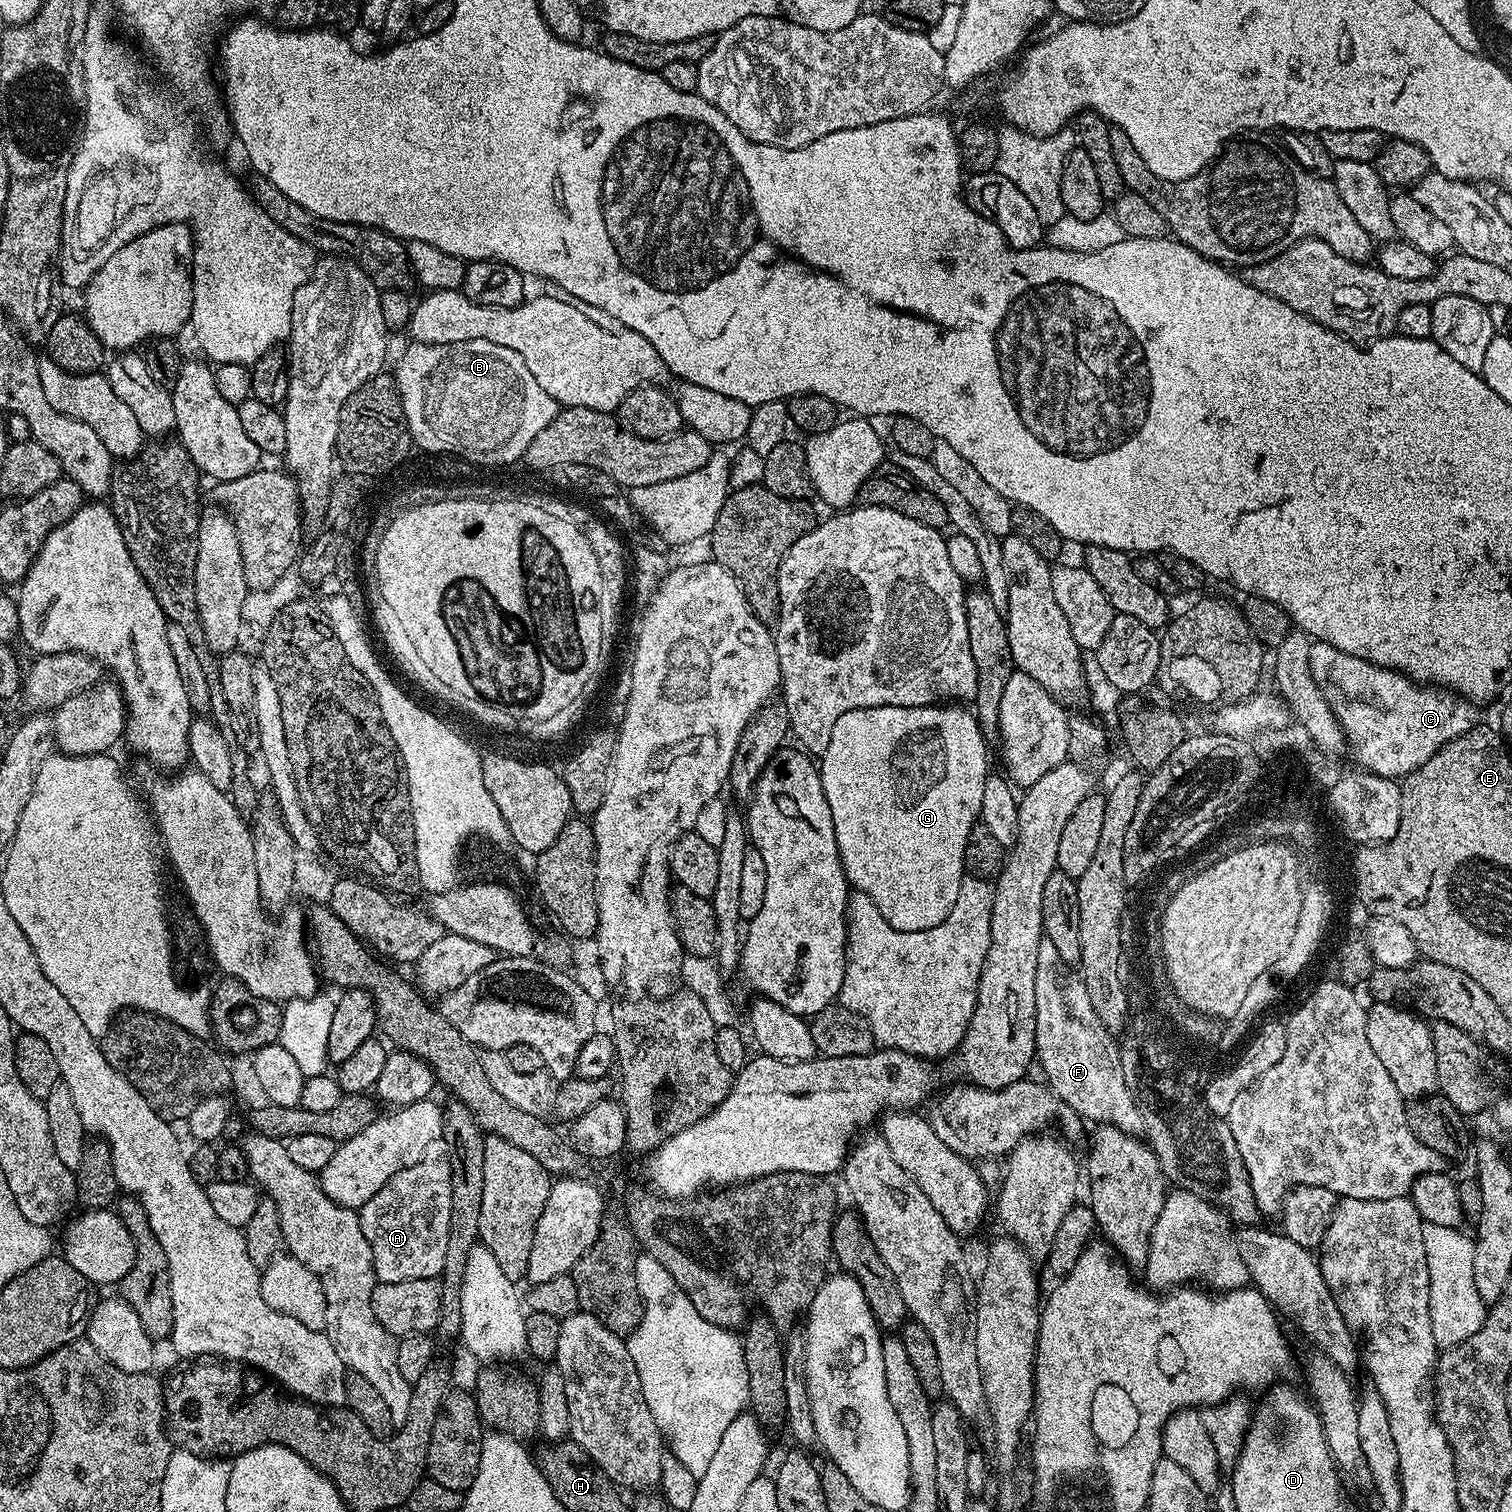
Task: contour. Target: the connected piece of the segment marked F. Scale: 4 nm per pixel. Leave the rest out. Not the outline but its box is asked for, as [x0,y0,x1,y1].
[1034,938,1138,1128]

